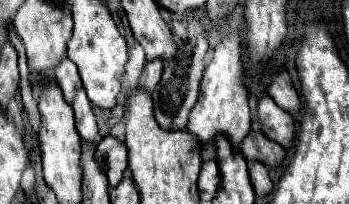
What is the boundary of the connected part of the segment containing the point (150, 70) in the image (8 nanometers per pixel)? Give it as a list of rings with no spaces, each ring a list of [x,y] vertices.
[[[147,61],[143,75],[139,79],[139,87],[143,87],[145,91],[153,91],[159,85],[161,71],[163,71],[163,61]]]

